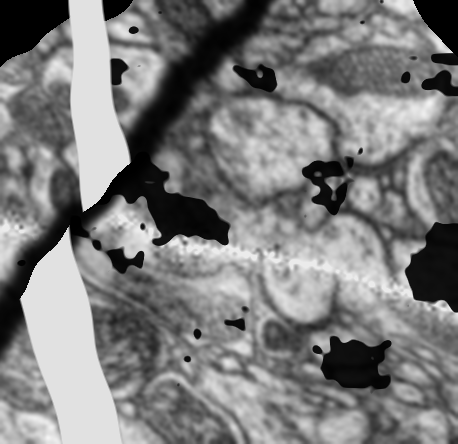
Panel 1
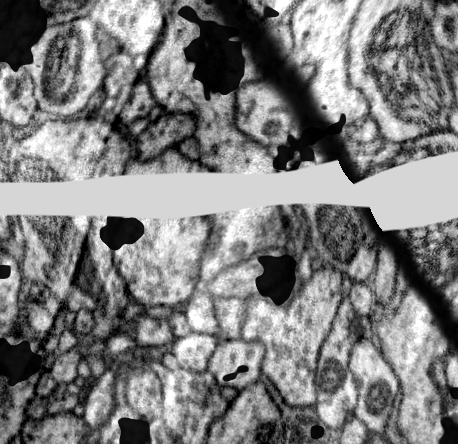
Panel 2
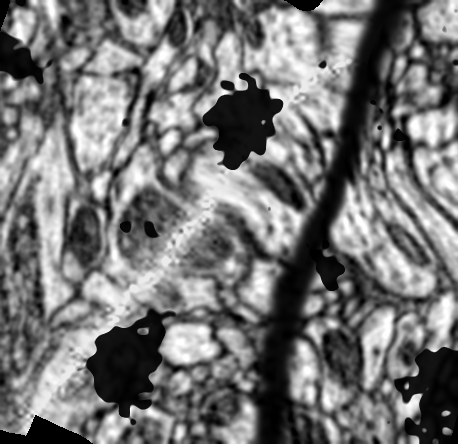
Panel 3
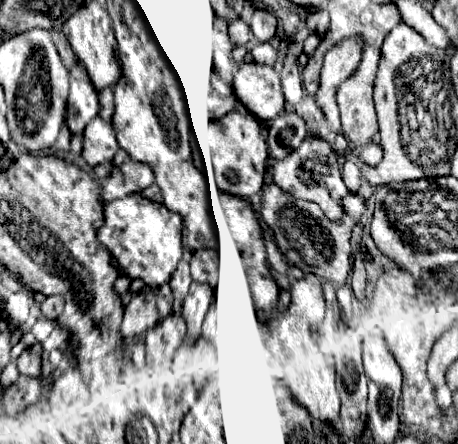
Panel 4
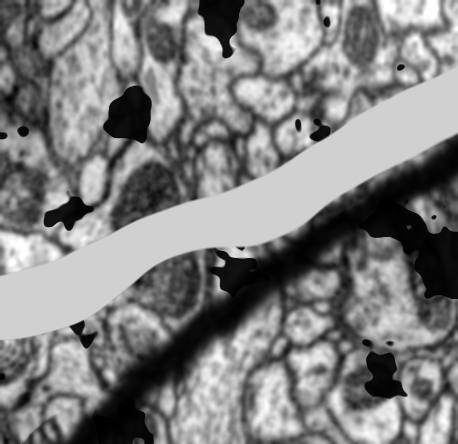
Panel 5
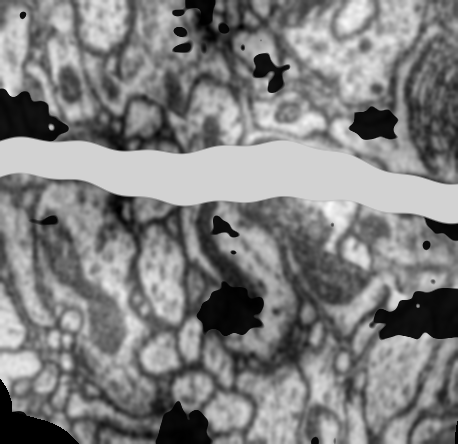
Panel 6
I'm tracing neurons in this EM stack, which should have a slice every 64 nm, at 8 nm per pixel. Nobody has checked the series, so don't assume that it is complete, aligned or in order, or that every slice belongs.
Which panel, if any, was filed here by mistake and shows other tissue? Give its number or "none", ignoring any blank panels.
none

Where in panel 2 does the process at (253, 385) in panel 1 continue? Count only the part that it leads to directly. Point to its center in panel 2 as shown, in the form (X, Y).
(323, 35)

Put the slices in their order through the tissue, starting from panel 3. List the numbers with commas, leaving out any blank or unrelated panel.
3, 6, 5, 4, 2, 1

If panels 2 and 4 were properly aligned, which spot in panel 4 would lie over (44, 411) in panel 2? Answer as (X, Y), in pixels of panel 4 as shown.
(14, 399)

